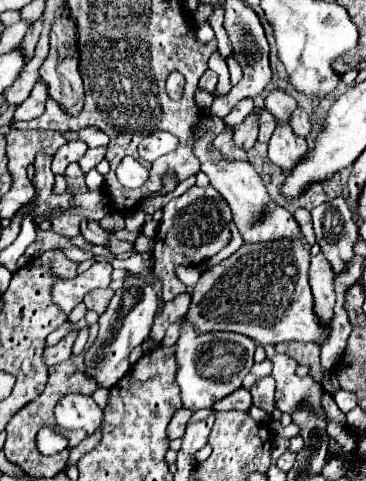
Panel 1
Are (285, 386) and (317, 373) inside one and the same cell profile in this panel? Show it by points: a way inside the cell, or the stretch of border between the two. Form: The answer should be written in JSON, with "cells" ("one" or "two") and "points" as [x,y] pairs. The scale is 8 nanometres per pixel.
{"cells":"two","points":[[309,374],[318,383],[321,383]]}

